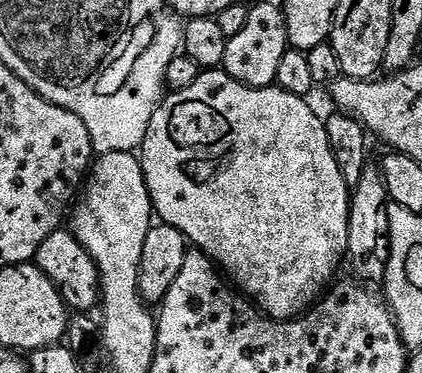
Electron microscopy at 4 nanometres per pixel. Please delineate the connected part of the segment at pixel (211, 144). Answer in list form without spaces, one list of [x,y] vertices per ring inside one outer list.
[[[209,68],[199,75],[195,84],[191,84],[191,88],[172,91],[162,101],[155,116],[151,116],[145,143],[139,147],[143,176],[149,189],[149,198],[153,202],[156,217],[164,225],[179,228],[179,232],[183,232],[183,236],[196,249],[213,259],[214,263],[228,275],[231,282],[231,277],[233,277],[232,285],[242,295],[255,300],[256,305],[268,317],[278,320],[292,320],[306,313],[322,297],[323,291],[326,289],[325,282],[334,281],[334,279],[332,280],[333,273],[340,268],[341,262],[343,266],[347,258],[351,188],[343,180],[343,172],[339,172],[339,164],[335,164],[335,156],[331,152],[331,144],[327,140],[325,122],[308,106],[309,104],[304,98],[295,96],[286,90],[280,90],[276,84],[245,86],[242,82],[237,82],[230,74],[225,73],[224,69]]]

